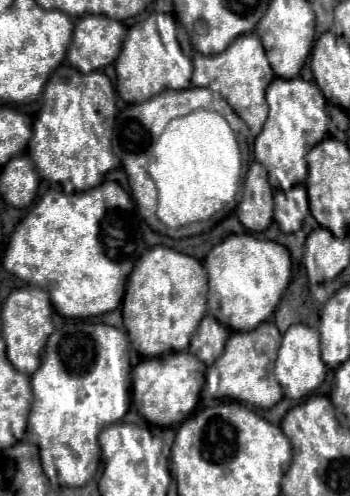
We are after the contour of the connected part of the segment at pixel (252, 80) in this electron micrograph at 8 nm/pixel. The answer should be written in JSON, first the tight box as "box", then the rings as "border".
{"box":[192,32,274,136],"border":[[[250,32],[232,42],[228,50],[216,56],[204,56],[204,54],[194,54],[194,74],[192,74],[192,86],[206,86],[214,92],[220,92],[226,102],[234,108],[234,112],[248,124],[250,134],[256,136],[266,118],[268,118],[268,104],[266,104],[266,88],[274,78],[274,72],[268,64],[268,58],[264,54],[260,38]]]}

